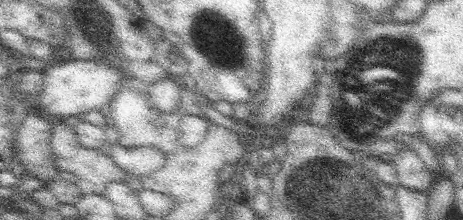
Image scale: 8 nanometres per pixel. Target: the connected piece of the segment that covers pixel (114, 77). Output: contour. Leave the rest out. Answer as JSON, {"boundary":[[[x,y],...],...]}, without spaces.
{"boundary":[[[67,60],[67,62],[59,62],[59,66],[49,68],[43,74],[45,80],[35,108],[55,118],[69,118],[69,116],[79,118],[79,114],[89,114],[89,112],[99,112],[101,108],[109,108],[113,96],[121,88],[121,82],[125,80],[125,76],[117,66],[103,64],[99,60]]]}

